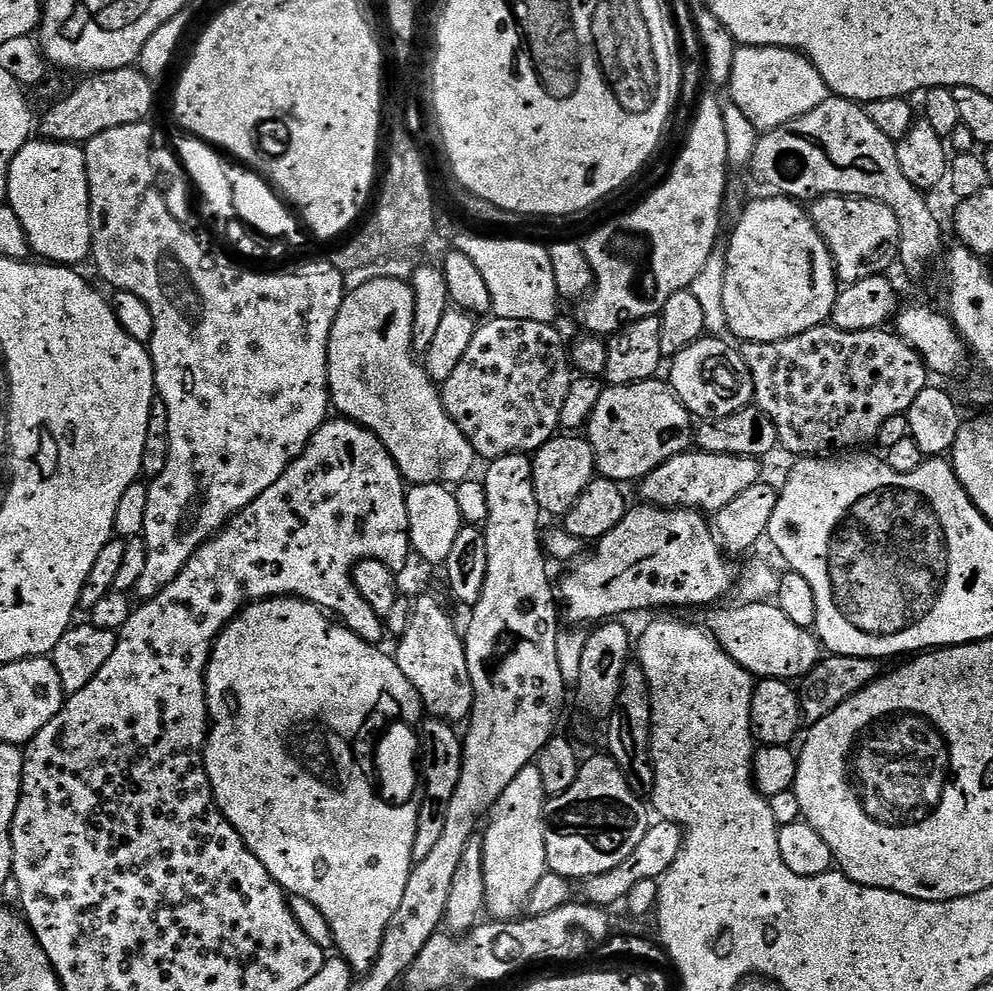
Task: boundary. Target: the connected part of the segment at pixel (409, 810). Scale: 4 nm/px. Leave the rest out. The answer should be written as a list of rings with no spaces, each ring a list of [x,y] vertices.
[[[273,596],[271,600],[257,600],[249,604],[220,633],[220,637],[212,645],[212,656],[208,660],[206,673],[210,727],[208,743],[204,746],[204,769],[210,778],[210,786],[220,813],[232,823],[246,847],[256,855],[258,862],[262,862],[262,866],[266,866],[266,870],[285,893],[306,898],[306,902],[314,902],[314,906],[322,910],[322,918],[330,922],[330,930],[334,934],[335,951],[340,951],[337,953],[351,964],[353,973],[363,974],[370,971],[374,961],[380,957],[386,926],[390,926],[390,918],[394,918],[394,910],[398,910],[402,903],[402,894],[406,894],[406,882],[414,863],[414,834],[420,810],[416,806],[392,805],[383,800],[373,777],[364,773],[364,764],[356,757],[356,743],[367,730],[372,715],[379,710],[383,700],[389,700],[394,707],[400,708],[399,715],[404,718],[412,715],[423,717],[425,710],[420,695],[414,690],[406,674],[402,674],[395,659],[383,652],[383,647],[369,644],[339,623],[331,624],[327,618],[329,619],[317,604],[311,604],[308,600],[294,596]]]

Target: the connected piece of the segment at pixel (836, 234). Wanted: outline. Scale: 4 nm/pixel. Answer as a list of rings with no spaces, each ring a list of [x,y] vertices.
[[[833,195],[813,199],[811,204],[812,221],[830,250],[836,279],[841,285],[887,273],[887,268],[897,263],[900,254],[898,218],[894,218],[894,210],[890,210],[890,206],[859,196]]]

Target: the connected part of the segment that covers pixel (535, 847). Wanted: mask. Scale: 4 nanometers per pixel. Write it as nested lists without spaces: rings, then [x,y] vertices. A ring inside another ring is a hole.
[[[530,763],[502,790],[498,802],[486,816],[486,826],[482,843],[484,846],[484,877],[486,878],[486,912],[489,917],[500,922],[511,922],[525,911],[534,886],[538,886],[538,878],[548,871],[546,858],[546,842],[544,841],[544,806],[546,797],[542,786],[542,774],[538,774],[535,763]]]

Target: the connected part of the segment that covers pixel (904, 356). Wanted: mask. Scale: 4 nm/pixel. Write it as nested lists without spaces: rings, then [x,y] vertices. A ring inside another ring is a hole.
[[[821,326],[814,330],[806,330],[794,338],[786,338],[778,342],[766,342],[765,344],[745,343],[742,348],[742,355],[754,382],[754,390],[756,391],[754,397],[755,407],[761,408],[774,422],[780,439],[779,447],[781,449],[785,448],[788,452],[793,452],[793,457],[796,458],[824,458],[829,454],[844,454],[849,450],[863,449],[860,448],[863,444],[868,444],[871,440],[873,443],[879,437],[882,426],[886,426],[886,422],[890,422],[890,418],[905,415],[914,402],[914,398],[918,398],[918,394],[922,394],[922,390],[929,387],[930,384],[930,380],[928,380],[930,379],[930,373],[928,367],[924,365],[924,359],[901,336],[897,336],[895,331],[892,330],[847,332],[841,328]]]

